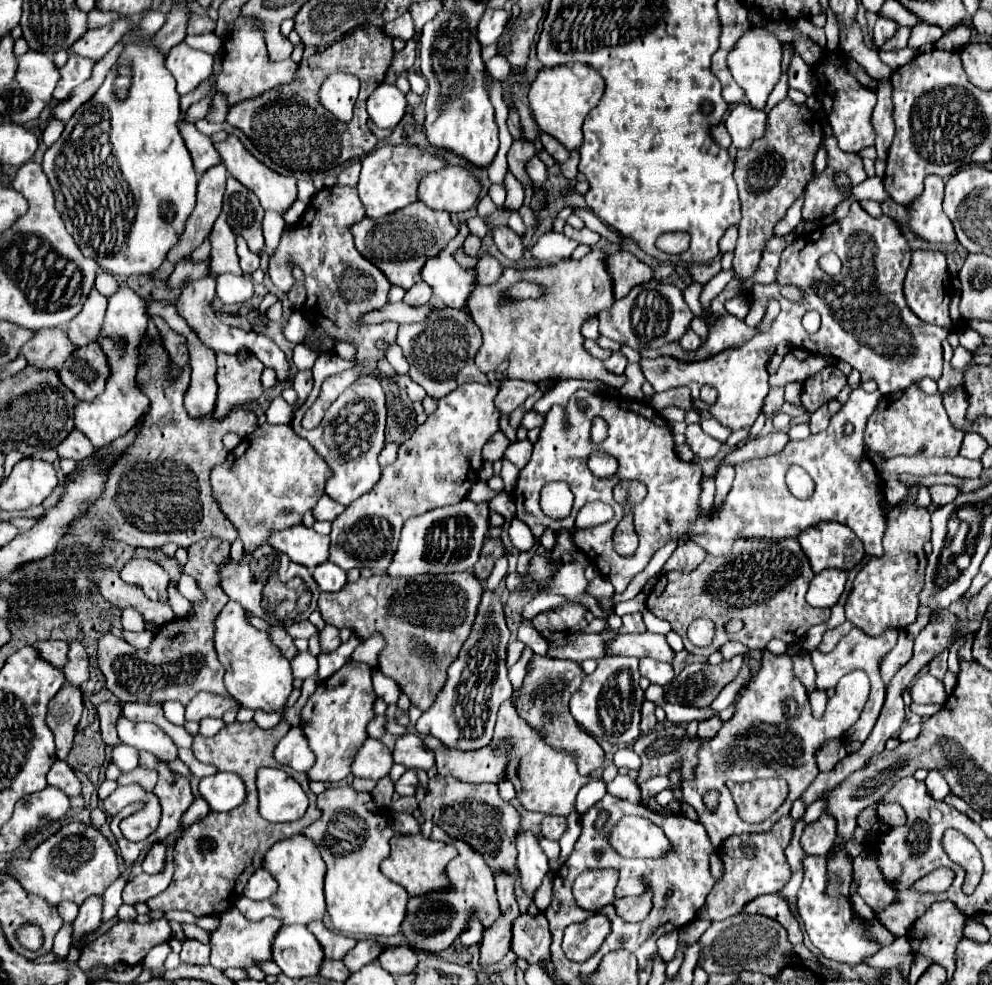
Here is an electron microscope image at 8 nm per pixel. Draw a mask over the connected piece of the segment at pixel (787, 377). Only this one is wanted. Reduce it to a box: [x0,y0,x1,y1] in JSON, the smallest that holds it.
[769,352,829,386]

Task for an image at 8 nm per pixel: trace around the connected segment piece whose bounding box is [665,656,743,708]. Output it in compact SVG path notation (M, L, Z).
M733 656L731 660L725 660L717 666L711 666L707 662L685 666L681 676L669 684L665 700L705 708L717 698L721 688L737 676L741 662L741 656Z

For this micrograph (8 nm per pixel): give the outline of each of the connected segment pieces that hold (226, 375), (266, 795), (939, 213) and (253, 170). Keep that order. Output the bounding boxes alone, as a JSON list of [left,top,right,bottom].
[[211,352,263,420],[256,768,307,820],[909,174,957,246],[215,136,297,216]]

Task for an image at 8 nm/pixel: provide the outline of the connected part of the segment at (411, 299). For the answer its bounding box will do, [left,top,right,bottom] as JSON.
[403,282,431,306]

